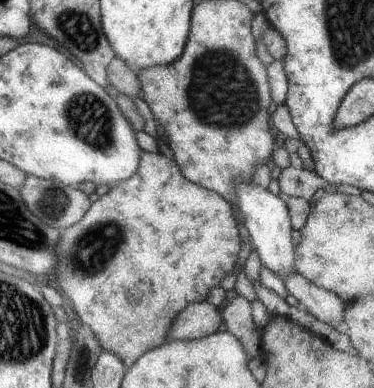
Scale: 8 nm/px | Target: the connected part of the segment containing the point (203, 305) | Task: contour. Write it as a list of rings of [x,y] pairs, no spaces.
[[[205,302],[190,303],[174,319],[167,340],[196,340],[223,326],[221,307]]]

